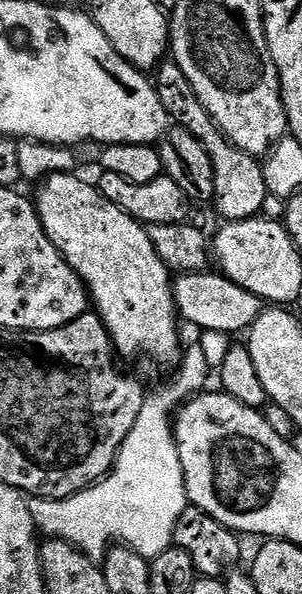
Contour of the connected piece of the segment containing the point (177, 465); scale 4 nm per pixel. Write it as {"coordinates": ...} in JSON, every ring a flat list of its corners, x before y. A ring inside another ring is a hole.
{"coordinates":[[193,343,185,352,182,350,181,364,173,371,173,376,158,391,150,390,143,401,143,409,139,409,139,417,135,425,131,425,131,433,123,441,117,459,113,462,108,474,102,476,90,487,84,487,69,495,66,499,29,499,29,512,38,532,45,537,63,539,75,545,94,561,104,560,105,552,114,541,120,541,130,547,144,559,150,561,159,553,174,546,173,529,178,517,190,506,189,494,185,488,183,465,179,461,177,438,173,435,175,422,174,412,180,408,195,392,198,392,209,379,209,359,199,344]]}

